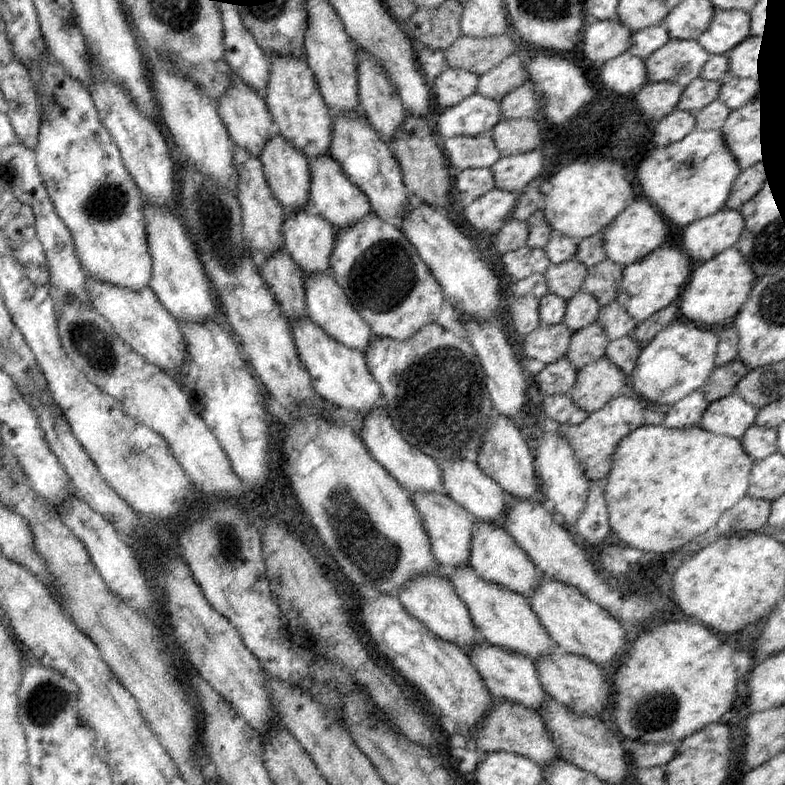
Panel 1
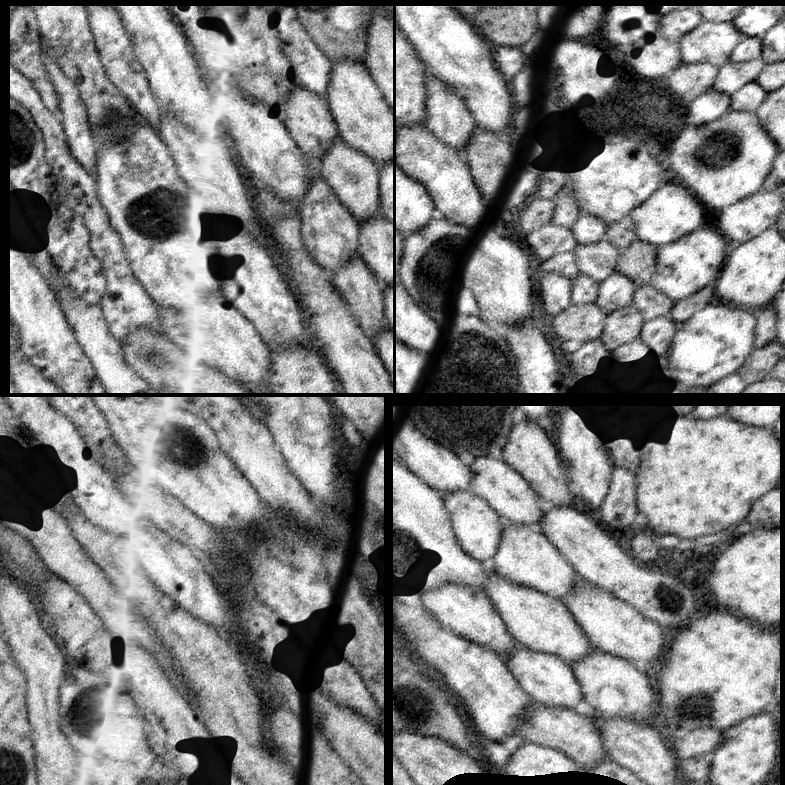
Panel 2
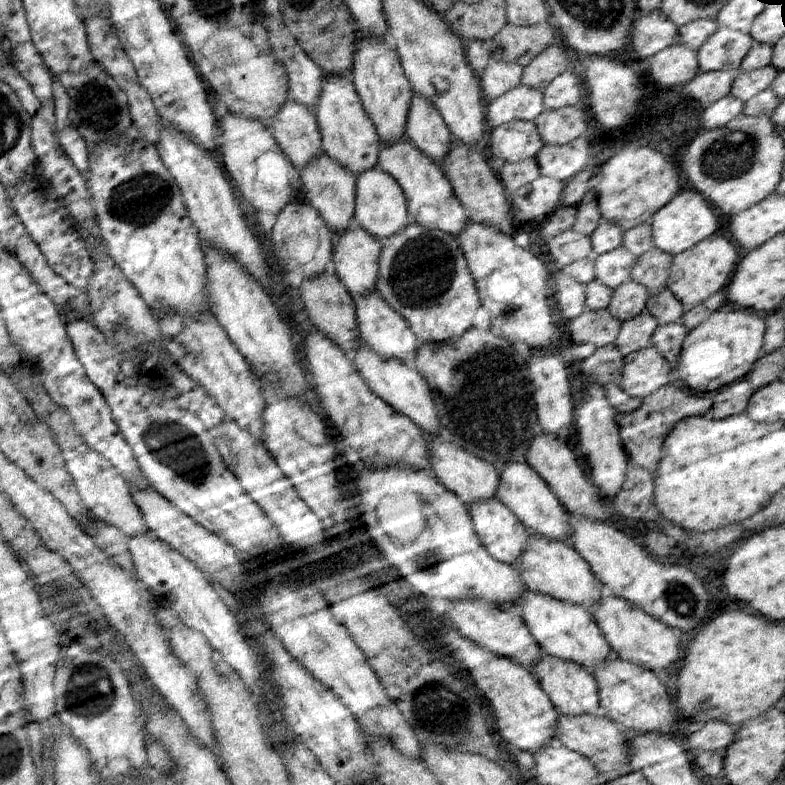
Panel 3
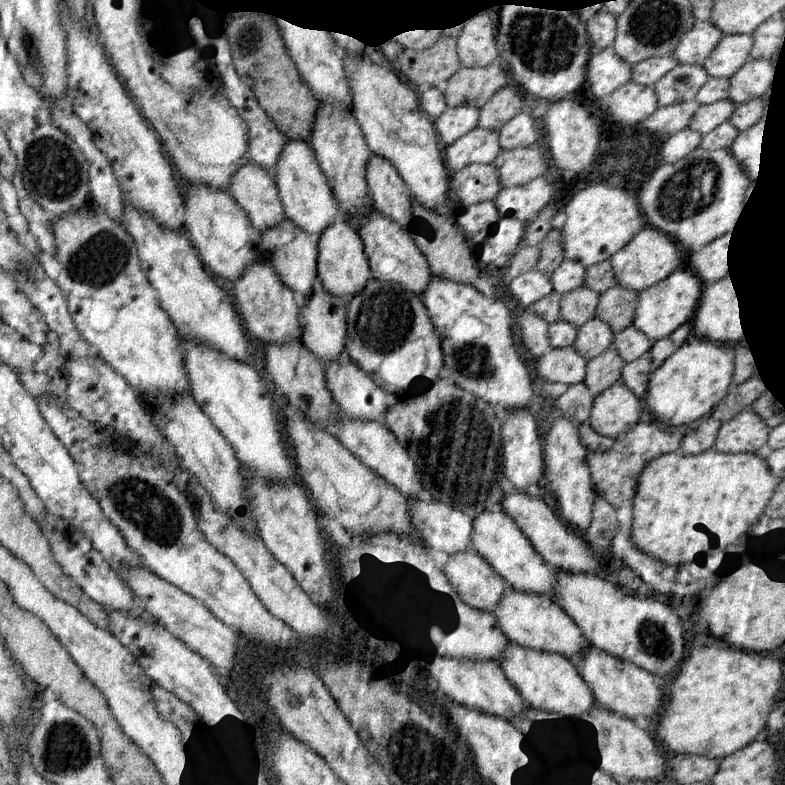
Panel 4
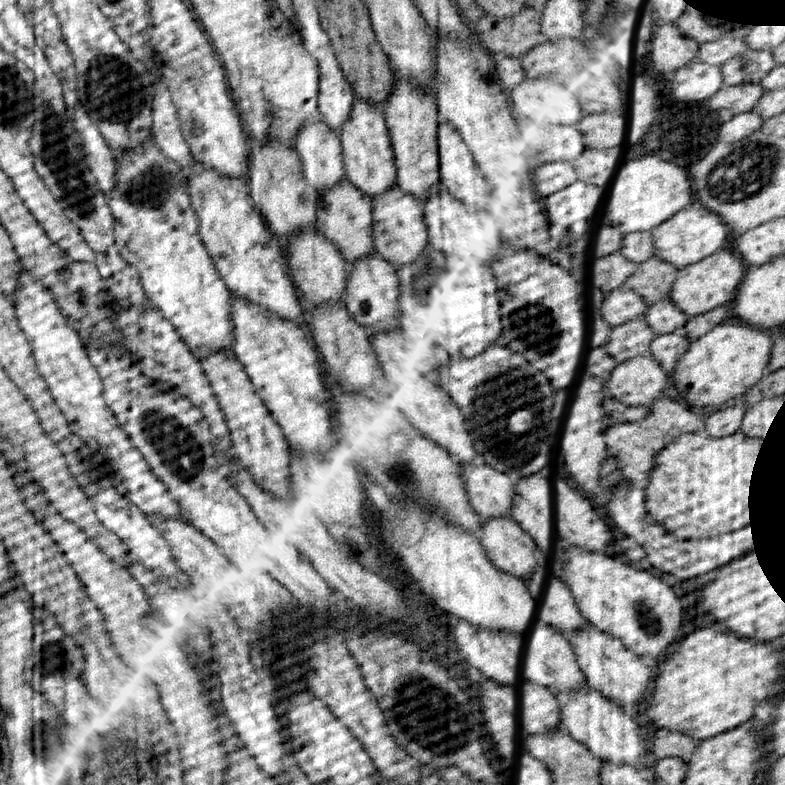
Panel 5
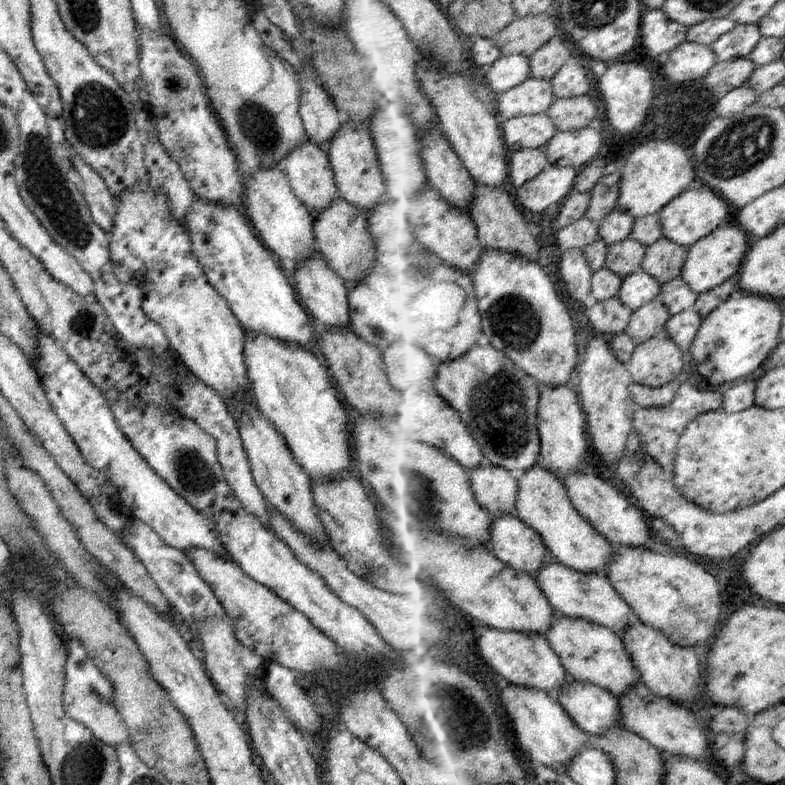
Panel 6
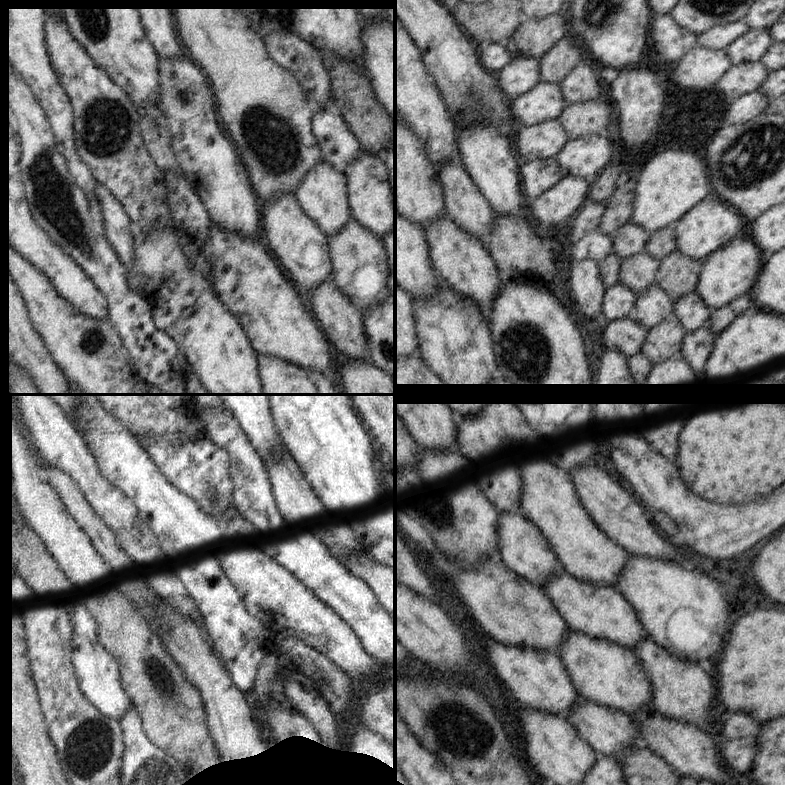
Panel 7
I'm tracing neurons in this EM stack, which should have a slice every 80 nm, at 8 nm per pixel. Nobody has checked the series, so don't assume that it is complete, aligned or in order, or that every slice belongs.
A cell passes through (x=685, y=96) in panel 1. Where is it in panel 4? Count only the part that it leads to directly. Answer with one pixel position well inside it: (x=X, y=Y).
(x=708, y=117)

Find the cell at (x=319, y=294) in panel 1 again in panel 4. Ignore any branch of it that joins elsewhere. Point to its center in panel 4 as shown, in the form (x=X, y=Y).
(x=356, y=393)

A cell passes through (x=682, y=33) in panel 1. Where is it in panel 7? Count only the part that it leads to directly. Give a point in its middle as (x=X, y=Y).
(x=771, y=5)

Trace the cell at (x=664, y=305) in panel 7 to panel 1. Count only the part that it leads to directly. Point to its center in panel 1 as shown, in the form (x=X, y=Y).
(x=583, y=309)

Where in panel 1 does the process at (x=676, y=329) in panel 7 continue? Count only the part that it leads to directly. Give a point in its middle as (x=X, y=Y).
(x=590, y=343)

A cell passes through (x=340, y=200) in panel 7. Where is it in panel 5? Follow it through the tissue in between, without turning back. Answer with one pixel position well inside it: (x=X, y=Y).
(x=319, y=148)

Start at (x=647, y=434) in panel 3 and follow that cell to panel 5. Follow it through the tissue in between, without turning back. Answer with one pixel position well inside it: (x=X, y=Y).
(x=635, y=446)

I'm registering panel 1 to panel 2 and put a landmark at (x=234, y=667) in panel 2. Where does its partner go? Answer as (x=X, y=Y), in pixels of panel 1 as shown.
(x=181, y=673)

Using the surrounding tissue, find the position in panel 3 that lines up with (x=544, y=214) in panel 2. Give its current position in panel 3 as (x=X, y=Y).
(x=561, y=223)

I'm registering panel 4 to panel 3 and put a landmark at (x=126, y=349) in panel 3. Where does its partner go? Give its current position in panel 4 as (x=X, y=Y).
(x=90, y=408)

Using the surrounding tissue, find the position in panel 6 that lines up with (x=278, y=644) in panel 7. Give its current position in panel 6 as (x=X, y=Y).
(x=274, y=671)

